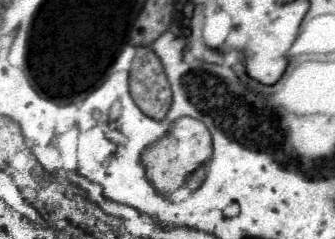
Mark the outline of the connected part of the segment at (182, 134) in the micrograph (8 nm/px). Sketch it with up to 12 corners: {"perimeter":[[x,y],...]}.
{"perimeter":[[200,120],[174,122],[146,150],[148,180],[168,196],[210,160]]}

